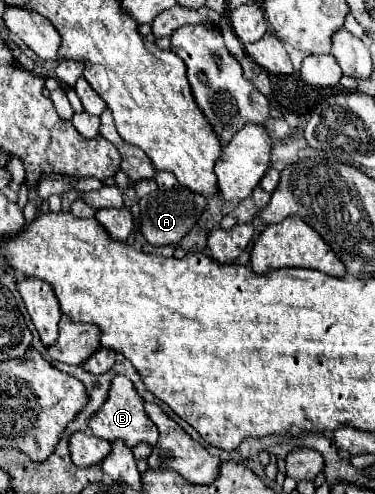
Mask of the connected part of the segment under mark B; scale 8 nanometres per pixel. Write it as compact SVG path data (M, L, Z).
M115 375L111 381L111 389L109 389L109 397L107 397L105 405L97 411L95 417L89 419L89 429L93 431L95 437L101 437L109 443L121 439L127 443L127 447L135 447L139 443L155 445L157 437L159 437L157 427L151 423L151 419L147 419L147 413L143 411L143 407L145 407L145 399L139 397L133 383L123 375Z

